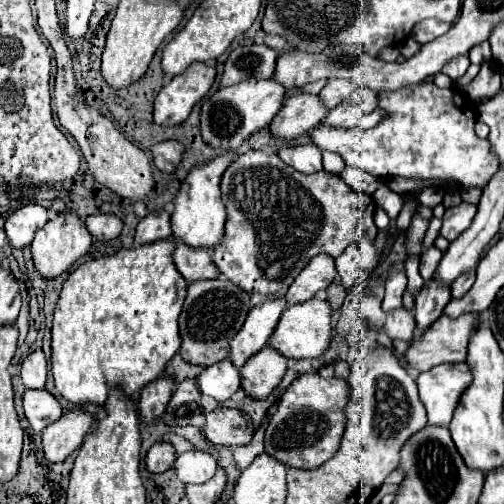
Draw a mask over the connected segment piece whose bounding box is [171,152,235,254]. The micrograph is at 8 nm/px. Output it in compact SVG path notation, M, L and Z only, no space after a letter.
M231 152L227 156L219 156L217 160L207 162L203 166L197 166L185 178L181 192L173 202L175 210L171 216L173 236L177 240L181 240L183 244L187 244L191 248L205 248L205 250L209 250L209 254L221 244L221 238L225 236L225 206L221 202L219 182L221 182L225 168L229 166L233 154L235 152Z

